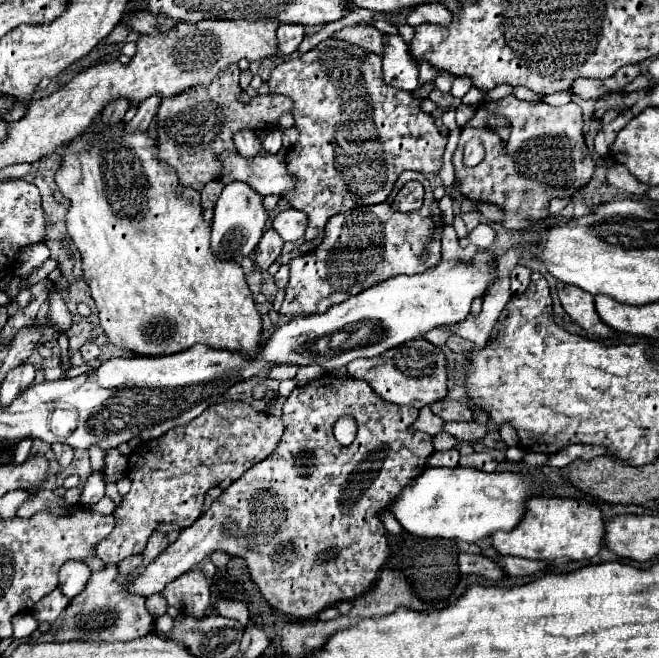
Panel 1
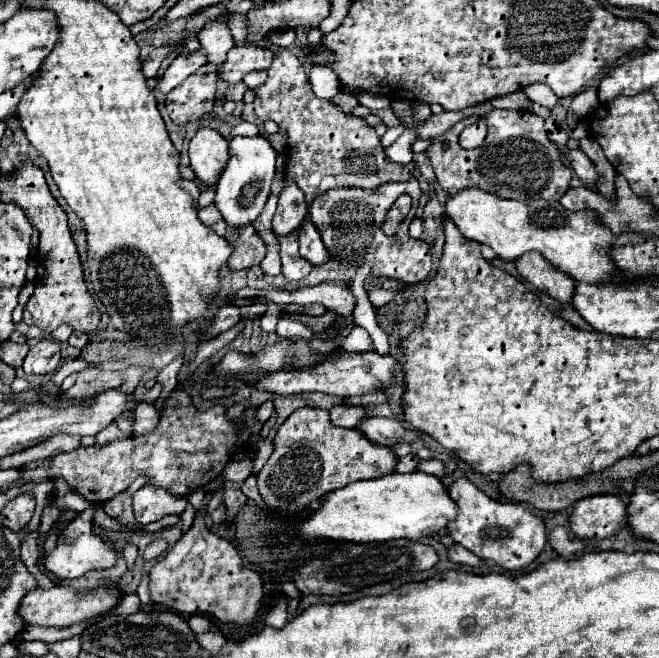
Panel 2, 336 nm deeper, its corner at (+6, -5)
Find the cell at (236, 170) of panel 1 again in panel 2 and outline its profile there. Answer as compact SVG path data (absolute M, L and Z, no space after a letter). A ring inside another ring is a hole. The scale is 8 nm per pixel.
M200 127L190 139L190 167L204 185L214 185L228 161L228 141L210 127Z

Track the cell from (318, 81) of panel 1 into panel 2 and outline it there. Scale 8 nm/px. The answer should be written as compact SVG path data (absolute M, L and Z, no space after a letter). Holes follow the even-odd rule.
M276 51L272 67L268 67L268 79L254 89L256 115L260 119L272 119L280 129L288 133L288 169L286 181L298 183L306 193L310 205L318 195L334 187L362 187L376 189L388 181L408 181L414 171L414 163L392 163L384 155L384 147L376 131L354 115L344 115L330 101L318 99L310 87L302 63L290 51Z

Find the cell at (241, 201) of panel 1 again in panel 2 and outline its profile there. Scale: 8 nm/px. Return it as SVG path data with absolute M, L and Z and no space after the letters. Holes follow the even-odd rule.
M234 137L228 143L230 159L220 173L218 185L216 185L216 207L220 209L224 221L232 227L242 227L252 223L260 211L264 209L264 203L270 195L270 185L274 179L274 167L276 167L276 151L266 141L266 137Z

